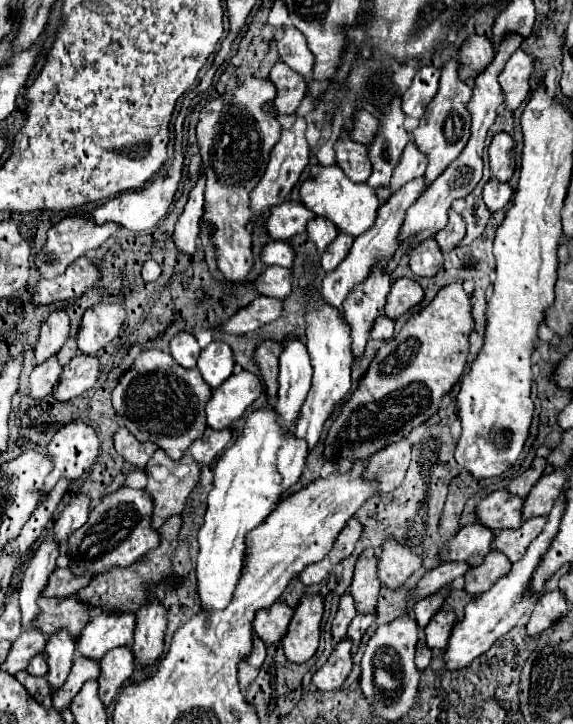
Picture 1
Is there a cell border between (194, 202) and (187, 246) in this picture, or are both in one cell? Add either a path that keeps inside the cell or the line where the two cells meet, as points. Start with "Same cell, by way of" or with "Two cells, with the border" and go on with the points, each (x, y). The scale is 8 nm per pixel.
Same cell, by way of (186, 225)

